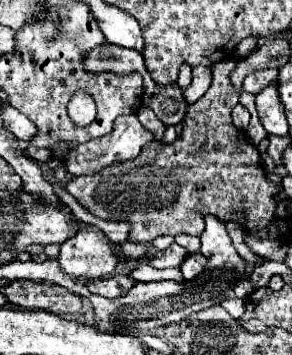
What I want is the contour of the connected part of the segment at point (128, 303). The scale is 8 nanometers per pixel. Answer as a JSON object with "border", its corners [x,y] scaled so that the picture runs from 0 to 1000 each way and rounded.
{"border":[[[712,606],[705,611],[705,645],[692,656],[692,718],[712,730],[712,746],[685,780],[664,780],[658,792],[521,792],[521,797],[466,797],[459,814],[438,820],[438,831],[397,837],[397,842],[356,842],[342,831],[308,831],[308,848],[322,859],[322,893],[329,893],[329,927],[363,938],[432,938],[452,904],[486,899],[486,876],[534,882],[534,921],[562,921],[575,910],[616,904],[623,893],[644,893],[685,870],[747,859],[774,842],[842,842],[870,814],[856,803],[863,752],[815,718],[815,707],[795,690],[795,673],[774,651],[774,634]]]}

